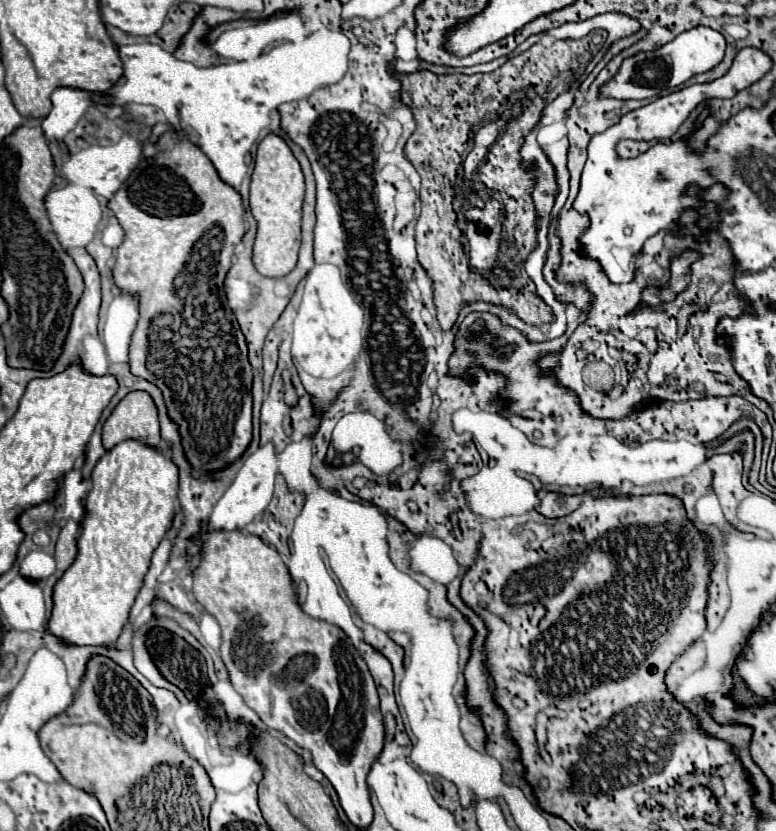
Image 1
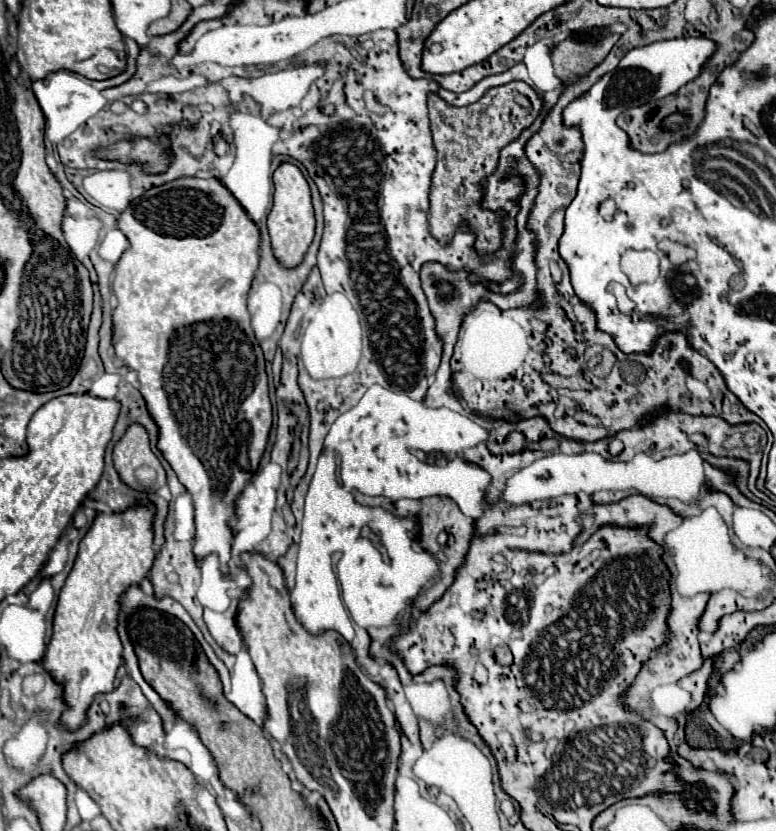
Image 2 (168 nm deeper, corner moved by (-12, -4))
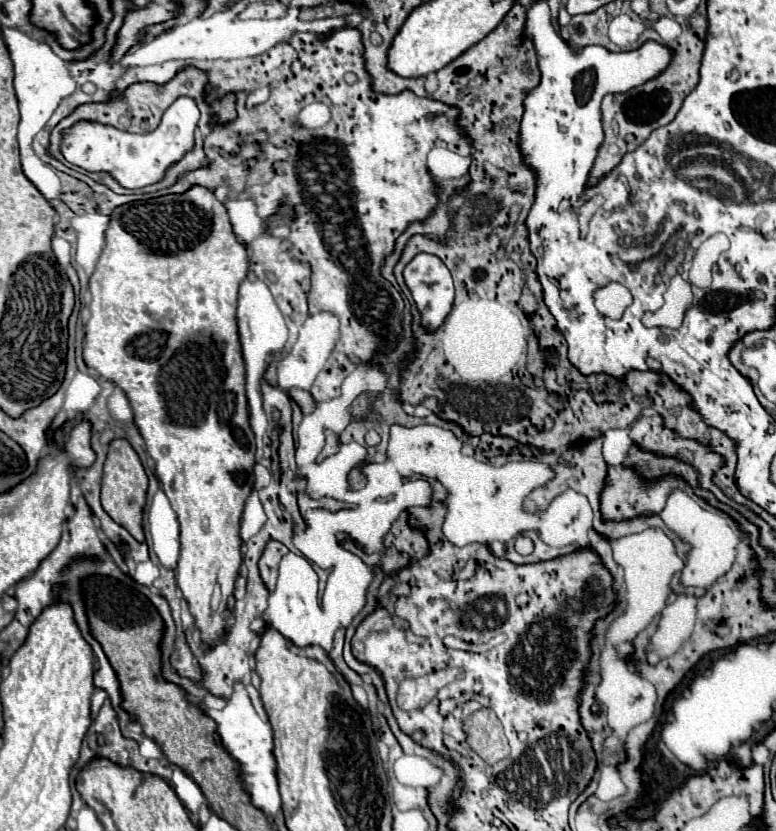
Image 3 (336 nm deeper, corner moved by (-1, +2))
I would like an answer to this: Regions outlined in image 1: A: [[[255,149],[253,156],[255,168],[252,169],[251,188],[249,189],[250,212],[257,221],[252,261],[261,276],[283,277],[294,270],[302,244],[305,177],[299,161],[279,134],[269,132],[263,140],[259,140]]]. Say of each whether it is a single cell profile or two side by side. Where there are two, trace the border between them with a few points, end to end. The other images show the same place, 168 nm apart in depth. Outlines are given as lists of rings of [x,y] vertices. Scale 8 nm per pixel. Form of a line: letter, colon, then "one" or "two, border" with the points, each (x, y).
A: one

